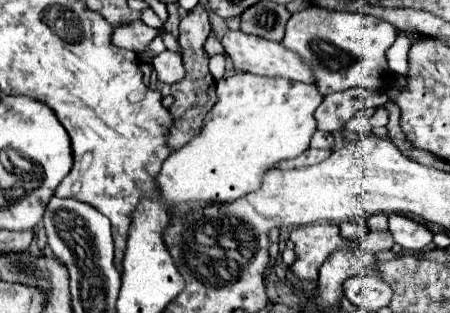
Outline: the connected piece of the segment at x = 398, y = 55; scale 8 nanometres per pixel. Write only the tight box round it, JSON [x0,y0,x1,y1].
[386,34,410,72]

